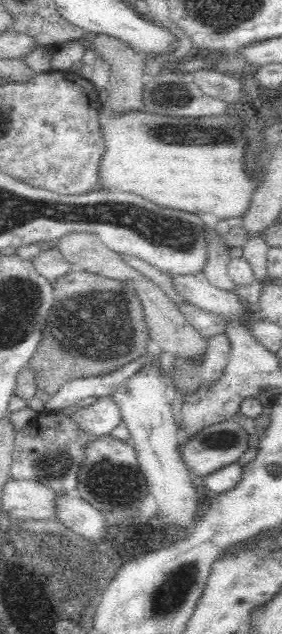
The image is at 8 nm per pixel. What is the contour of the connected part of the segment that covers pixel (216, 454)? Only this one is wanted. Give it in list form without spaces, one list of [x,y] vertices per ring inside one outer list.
[[[233,419],[212,424],[186,442],[183,460],[201,477],[237,463],[249,450],[249,433]]]

